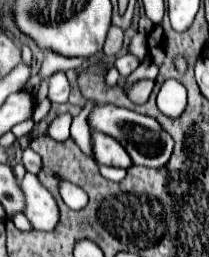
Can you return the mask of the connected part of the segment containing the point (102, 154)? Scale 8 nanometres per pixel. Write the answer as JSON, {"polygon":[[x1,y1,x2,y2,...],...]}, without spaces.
{"polygon":[[100,132,92,134,92,154,98,164,120,166,120,168,132,166,132,160,126,154,126,150,120,146,120,142,116,142,114,138,100,134]]}

